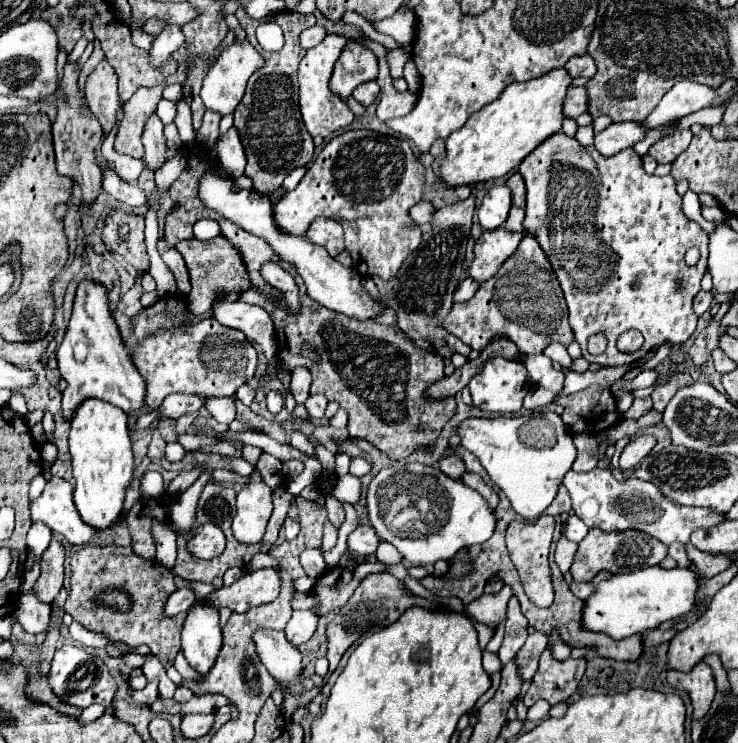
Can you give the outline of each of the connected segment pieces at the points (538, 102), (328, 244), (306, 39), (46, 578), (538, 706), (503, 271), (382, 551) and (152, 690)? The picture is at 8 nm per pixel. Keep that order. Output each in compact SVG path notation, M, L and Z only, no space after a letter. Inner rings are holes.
M561 67L537 79L509 85L495 101L473 113L459 131L449 135L445 141L447 155L441 161L441 181L449 187L473 185L503 177L511 169L517 169L545 139L561 131L565 121L563 101L571 83L573 77Z
M319 217L317 221L311 223L307 237L311 243L325 247L331 257L343 251L343 229L341 229L341 223L335 219Z
M313 25L313 27L309 27L309 29L305 29L305 31L301 33L299 45L301 45L305 51L307 51L307 49L313 49L315 45L319 45L319 43L325 39L325 35L327 35L325 27Z
M53 539L41 557L41 575L35 583L35 593L43 603L51 603L63 587L63 561L65 547L61 545L61 541Z
M537 701L533 707L529 707L527 719L529 719L529 721L541 721L543 717L547 717L549 707L551 707L551 705L549 705L547 701Z
M533 235L523 237L519 249L491 279L479 285L473 299L455 303L443 325L449 333L459 337L475 351L481 351L495 335L511 339L523 355L537 355L553 341L565 347L569 347L573 341L563 291Z
M380 541L376 557L379 562L386 565L401 563L403 559L399 551L391 543L386 541Z
M158 679L148 681L146 687L142 690L134 690L128 686L128 693L132 702L151 705L159 697Z

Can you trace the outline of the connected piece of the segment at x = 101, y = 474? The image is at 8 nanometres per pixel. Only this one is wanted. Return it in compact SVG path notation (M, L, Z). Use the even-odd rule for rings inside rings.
M85 399L71 417L69 453L73 461L77 511L87 525L103 531L111 527L123 511L125 489L133 479L129 417L101 399Z

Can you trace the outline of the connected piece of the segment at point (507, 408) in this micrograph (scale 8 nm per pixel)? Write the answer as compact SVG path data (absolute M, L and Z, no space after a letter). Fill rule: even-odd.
M493 357L485 363L485 367L469 381L469 391L473 405L487 413L517 413L521 409L523 397L529 393L529 373L525 373L525 365L521 361L509 361L503 357Z

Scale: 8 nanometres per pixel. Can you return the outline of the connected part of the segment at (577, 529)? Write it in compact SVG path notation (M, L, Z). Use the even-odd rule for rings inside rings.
M571 515L565 523L565 537L567 539L573 539L573 541L581 541L581 537L585 537L589 531L589 527L577 517L577 515Z

